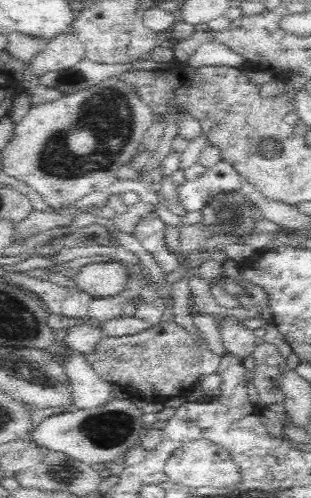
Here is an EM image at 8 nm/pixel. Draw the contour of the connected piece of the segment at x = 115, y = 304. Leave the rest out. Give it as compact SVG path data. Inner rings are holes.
M129 278L126 288L118 294L112 296L90 296L90 304L86 310L86 316L92 324L100 324L112 316L123 314L123 308L126 303L134 296L140 294L140 284L134 278Z

